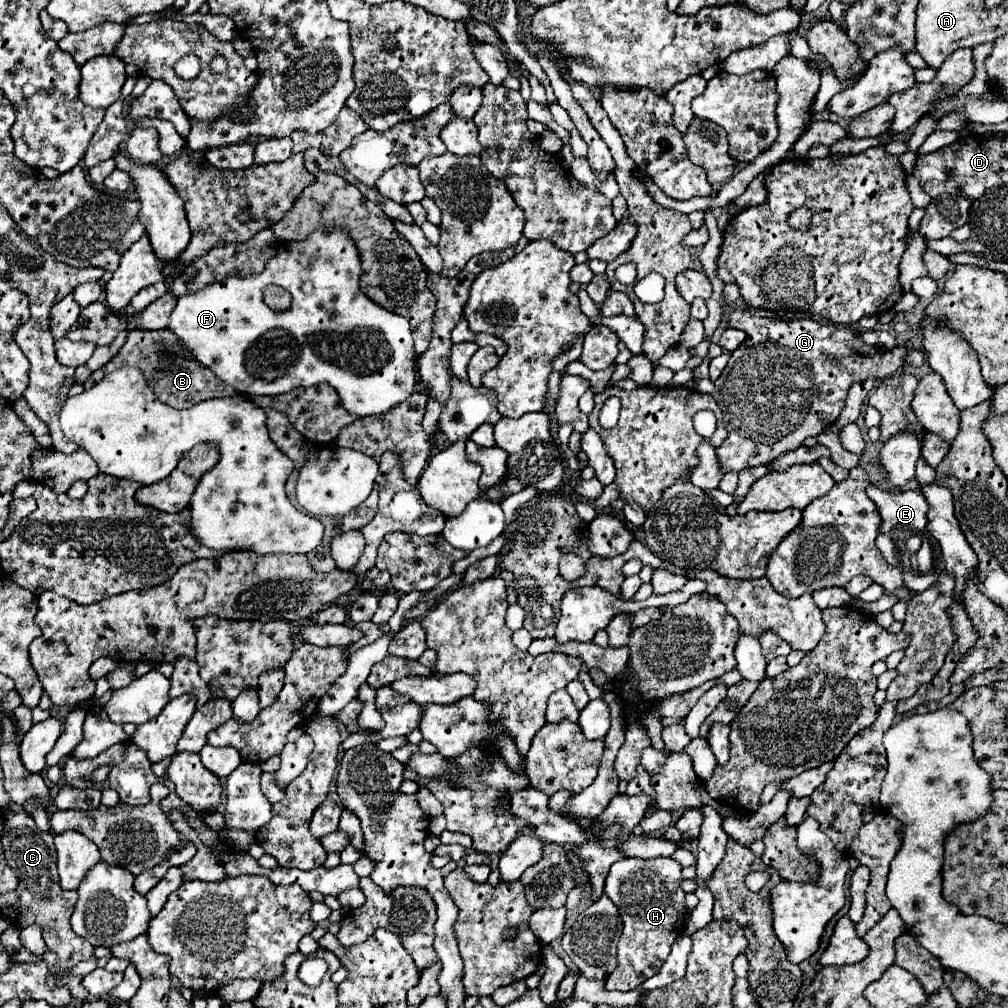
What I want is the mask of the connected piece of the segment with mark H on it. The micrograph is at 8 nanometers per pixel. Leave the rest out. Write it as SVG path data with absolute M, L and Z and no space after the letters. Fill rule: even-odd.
M626 857L612 865L604 895L618 907L624 929L618 941L618 967L606 979L606 989L630 991L656 975L670 955L672 943L682 935L686 921L684 891L680 889L682 865L672 857L632 859Z

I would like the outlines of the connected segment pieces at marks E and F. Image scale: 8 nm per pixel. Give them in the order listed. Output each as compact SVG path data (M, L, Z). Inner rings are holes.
M870 485L868 497L878 505L878 511L882 517L876 547L880 549L880 553L884 555L884 559L888 559L888 563L892 567L900 569L904 585L912 593L926 591L928 587L932 587L932 583L936 583L936 579L944 573L946 567L944 567L944 557L940 553L940 545L926 531L926 523L928 523L926 511L928 509L926 509L924 495L920 495L920 491L890 493L890 491L882 491L876 485ZM920 549L924 551L924 557L920 557Z
M340 227L318 229L306 241L282 245L260 275L228 277L222 283L212 283L192 295L180 297L170 315L168 329L200 365L212 369L226 383L230 379L236 391L250 389L252 393L274 395L302 385L330 383L350 413L360 417L380 415L412 395L416 385L412 375L416 351L408 319L386 311L366 297L360 291L360 275L360 257L350 235ZM266 285L286 287L292 293L292 307L284 313L274 313L262 301L262 289Z

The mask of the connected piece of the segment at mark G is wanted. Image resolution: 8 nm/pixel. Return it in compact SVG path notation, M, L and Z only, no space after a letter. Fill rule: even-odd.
M734 307L730 325L734 329L746 331L748 339L736 351L732 351L726 369L714 381L716 389L712 397L716 399L716 403L720 403L724 415L732 415L732 419L726 419L728 439L726 443L722 443L722 447L716 449L724 473L768 465L768 461L776 459L778 455L800 447L806 437L820 435L838 419L848 389L856 381L886 379L894 375L902 365L912 364L918 367L926 361L922 350L899 346L894 351L882 351L878 345L866 345L862 341L862 335L850 327L828 325L812 319L772 321L752 315L746 307Z

